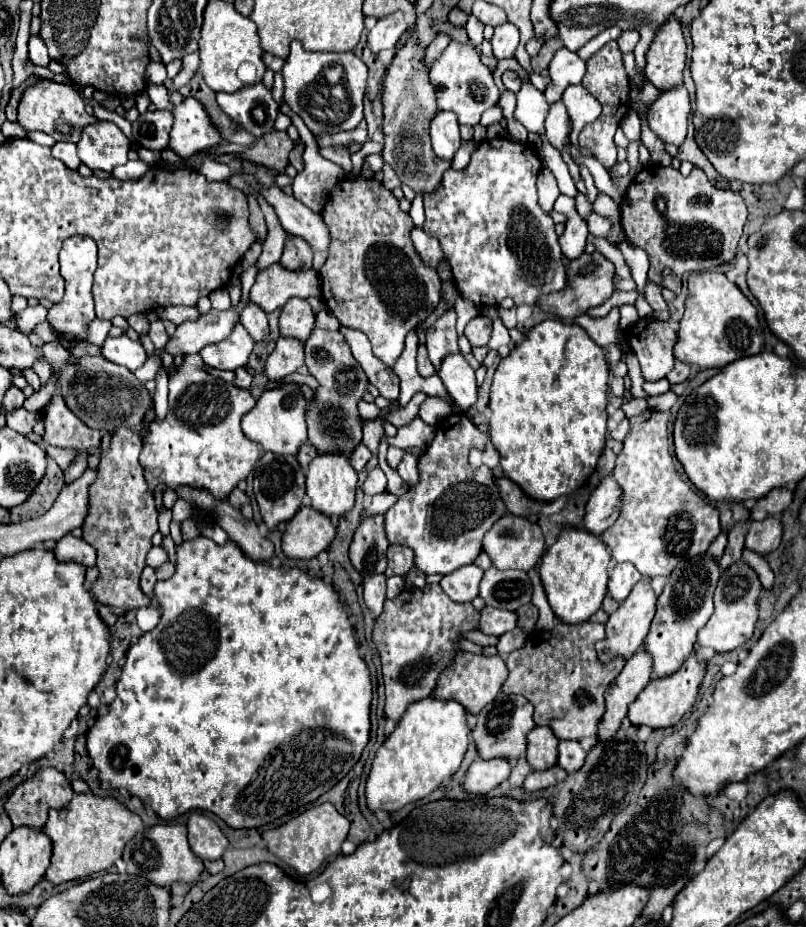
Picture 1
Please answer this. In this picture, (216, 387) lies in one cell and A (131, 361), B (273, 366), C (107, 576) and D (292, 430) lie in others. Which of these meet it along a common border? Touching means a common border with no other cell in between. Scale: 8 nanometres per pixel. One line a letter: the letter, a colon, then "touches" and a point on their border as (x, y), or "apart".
A: apart
B: apart
C: touches (142, 466)
D: touches (244, 432)

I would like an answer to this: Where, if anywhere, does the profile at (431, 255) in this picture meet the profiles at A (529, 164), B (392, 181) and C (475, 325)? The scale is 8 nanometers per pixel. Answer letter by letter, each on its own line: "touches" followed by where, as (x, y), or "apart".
A: touches (438, 241)
B: apart
C: apart

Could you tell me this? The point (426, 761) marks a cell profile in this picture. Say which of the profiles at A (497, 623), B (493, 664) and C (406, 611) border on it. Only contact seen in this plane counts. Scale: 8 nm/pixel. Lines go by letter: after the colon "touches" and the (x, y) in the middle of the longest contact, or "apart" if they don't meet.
A: apart
B: touches (451, 699)
C: touches (409, 705)

